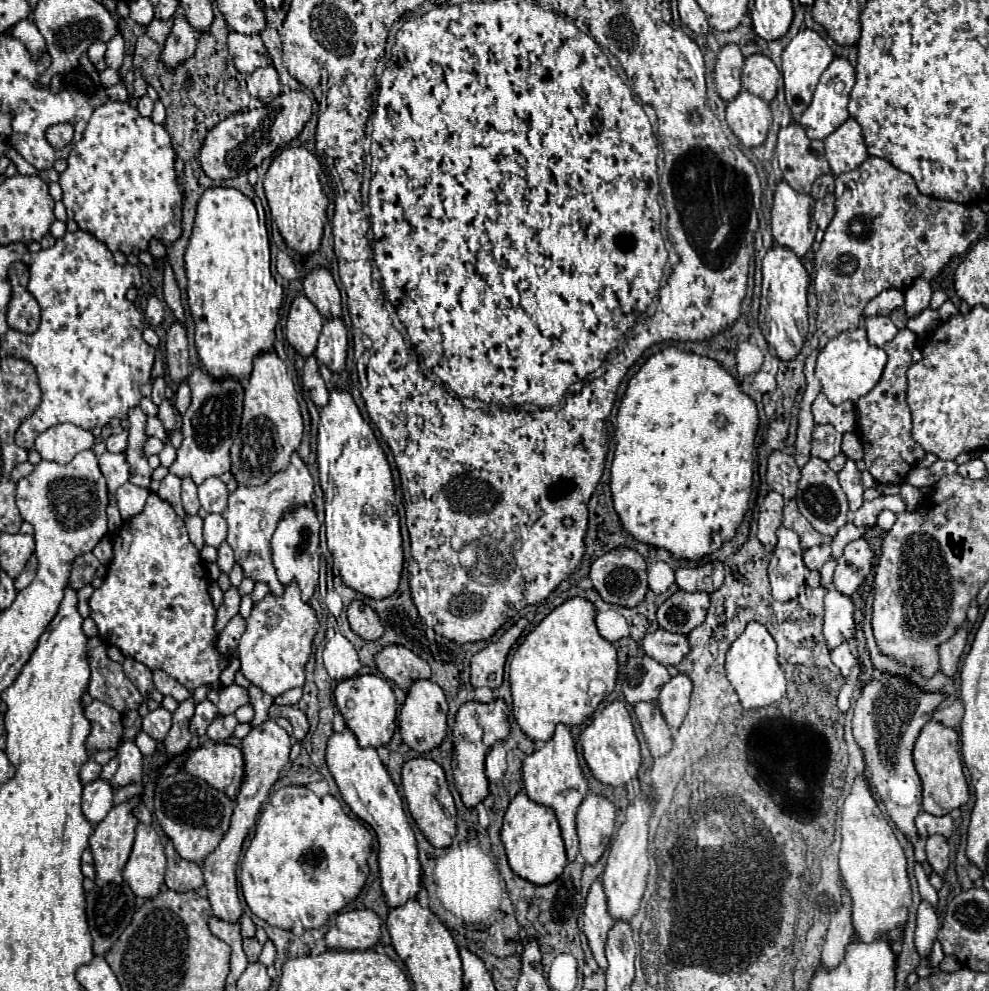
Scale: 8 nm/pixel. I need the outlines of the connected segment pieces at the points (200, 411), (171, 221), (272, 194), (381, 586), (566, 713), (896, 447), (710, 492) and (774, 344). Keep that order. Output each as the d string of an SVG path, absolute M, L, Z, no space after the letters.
M199 368L189 374L187 384L191 388L191 404L181 420L183 444L177 450L177 458L171 464L169 472L179 478L191 476L195 484L201 484L207 478L221 476L231 468L229 448L233 444L233 428L239 428L241 422L245 388L237 378L213 378Z
M107 102L93 112L85 136L73 146L67 164L59 180L67 216L73 218L81 230L105 242L111 252L121 250L125 254L137 254L139 250L147 250L151 238L159 238L169 246L181 236L181 190L173 170L175 152L171 148L171 138L163 126L137 114L127 102Z
M303 146L283 148L273 158L267 170L265 196L271 208L271 216L275 216L275 224L287 248L303 256L317 252L323 238L323 226L327 222L327 206L329 206L329 200L319 180L319 160Z
M331 390L329 404L319 414L317 464L325 492L326 537L333 564L341 580L355 592L375 600L389 598L399 588L403 572L403 540L393 504L395 486L389 462L349 392Z
M581 596L571 598L563 602L559 608L555 608L545 620L541 620L539 626L527 634L523 644L513 654L509 666L509 682L515 720L527 738L531 738L533 742L537 740L547 742L553 736L557 724L577 726L585 722L607 694L613 692L615 680L617 680L617 652L613 644L609 644L597 632L593 604Z
M903 328L897 332L897 336L883 346L887 352L887 364L883 370L881 380L875 384L875 388L859 398L857 408L861 412L861 428L859 438L863 442L863 462L867 464L867 470L871 476L881 484L901 484L907 476L907 472L917 466L917 462L925 456L925 450L921 450L921 444L917 444L911 436L911 412L905 402L907 396L907 370L911 366L911 350L915 348L917 336Z
M673 346L653 354L629 380L625 396L619 406L617 414L617 430L615 430L615 458L611 466L611 496L615 504L615 512L619 514L621 526L637 540L643 544L651 544L655 548L665 548L675 560L701 560L703 556L711 554L713 550L721 548L727 540L731 540L737 532L737 526L743 522L743 516L749 508L749 496L751 496L751 484L753 484L753 472L755 467L754 461L754 444L755 434L757 434L759 418L757 418L757 406L755 402L741 392L737 380L715 360L697 356L691 352L681 352Z
M773 244L765 258L763 258L763 288L765 294L769 294L769 308L767 308L767 334L765 340L771 348L775 348L775 354L783 360L791 360L799 354L805 336L807 336L807 288L809 288L809 274L787 246Z

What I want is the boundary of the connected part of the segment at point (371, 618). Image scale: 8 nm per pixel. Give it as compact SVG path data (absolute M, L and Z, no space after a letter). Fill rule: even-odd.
M355 600L351 602L349 610L347 610L347 618L351 624L351 630L355 634L359 634L363 640L379 640L383 634L383 626L379 616L373 612L373 608L369 608L367 604Z

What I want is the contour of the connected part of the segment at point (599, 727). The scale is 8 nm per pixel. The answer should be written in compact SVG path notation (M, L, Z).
M615 700L615 702L607 704L593 718L593 722L581 732L579 742L581 742L581 748L583 748L583 758L585 758L591 774L597 782L609 784L609 786L625 786L637 776L637 770L639 770L639 764L641 764L639 740L635 736L631 716L629 716L623 702Z

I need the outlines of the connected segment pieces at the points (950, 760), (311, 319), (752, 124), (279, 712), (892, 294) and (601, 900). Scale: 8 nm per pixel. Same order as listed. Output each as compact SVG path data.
M931 720L919 734L913 750L913 760L917 774L923 784L923 810L935 816L949 814L953 808L963 806L969 800L967 778L963 774L963 764L959 756L959 734L955 728L943 726L937 720Z
M297 296L291 304L287 316L287 340L289 344L303 356L313 356L317 348L317 338L321 334L323 316L319 310L307 300L307 296Z
M741 90L739 96L727 104L727 124L743 146L761 146L771 126L771 108L759 96Z
M273 703L269 708L269 718L275 720L275 718L285 717L291 726L293 726L293 736L295 740L303 740L307 730L309 730L309 720L305 716L305 712L297 706L282 706Z
M891 288L891 290L883 290L879 296L875 296L863 310L863 314L869 318L869 316L875 316L875 314L883 314L883 316L889 316L895 308L901 308L903 306L903 292L897 290L897 288Z
M595 880L587 894L587 902L583 908L583 932L587 936L593 958L597 960L601 970L607 970L605 942L607 942L607 934L609 934L611 926L613 926L613 918L607 912L603 884L601 884L601 880Z

